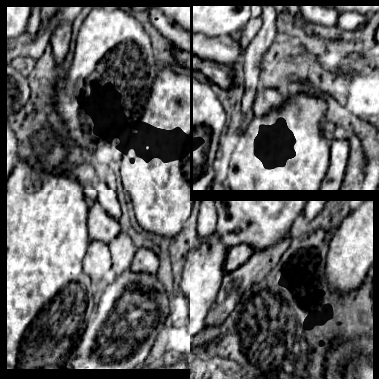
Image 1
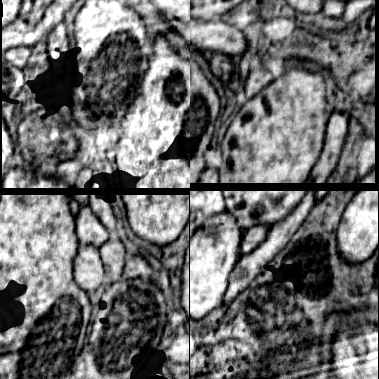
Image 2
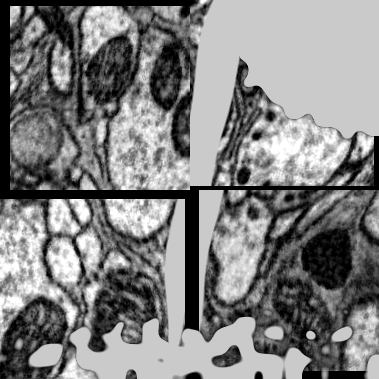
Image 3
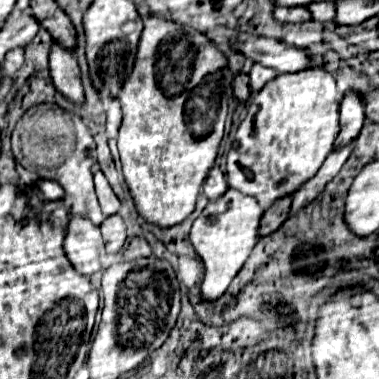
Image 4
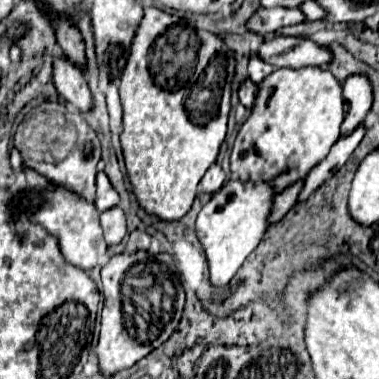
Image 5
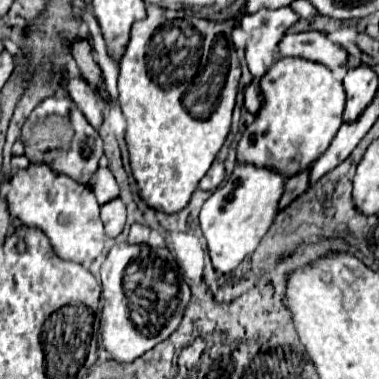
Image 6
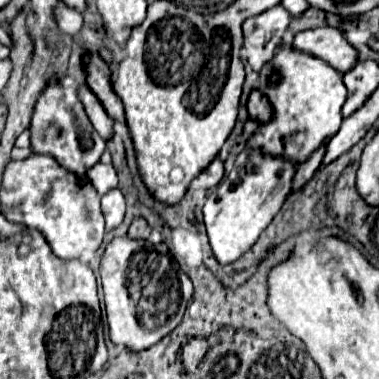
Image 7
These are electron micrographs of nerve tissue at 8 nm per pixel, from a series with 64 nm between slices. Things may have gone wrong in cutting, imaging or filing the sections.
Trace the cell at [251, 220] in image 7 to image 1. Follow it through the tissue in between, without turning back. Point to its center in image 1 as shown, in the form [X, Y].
[198, 277]

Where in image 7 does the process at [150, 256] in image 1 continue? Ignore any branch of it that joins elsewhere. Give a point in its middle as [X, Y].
[140, 229]

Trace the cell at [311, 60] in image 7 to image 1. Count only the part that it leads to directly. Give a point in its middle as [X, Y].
[274, 176]

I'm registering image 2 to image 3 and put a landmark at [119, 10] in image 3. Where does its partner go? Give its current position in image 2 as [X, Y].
[123, 5]

